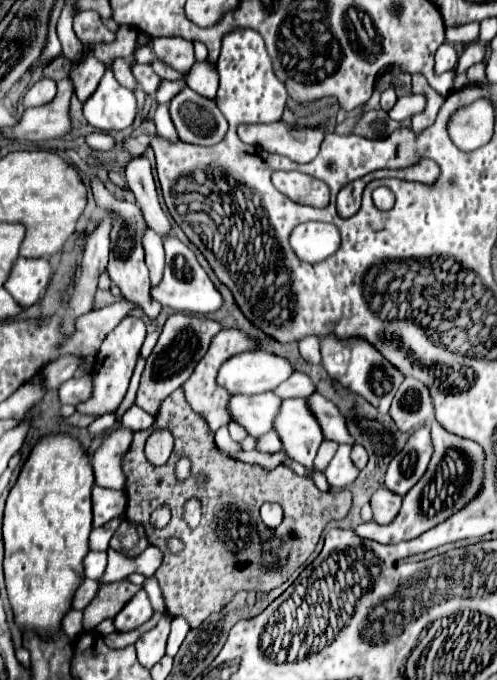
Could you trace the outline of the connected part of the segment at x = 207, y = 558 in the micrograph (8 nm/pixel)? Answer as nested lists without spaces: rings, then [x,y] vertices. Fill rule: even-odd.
[[[178,388],[174,390],[166,400],[162,400],[158,414],[154,416],[154,424],[146,430],[134,432],[132,444],[128,448],[128,452],[122,456],[122,468],[126,474],[126,498],[128,498],[128,506],[126,506],[126,520],[142,526],[148,538],[148,544],[156,546],[156,548],[164,548],[164,538],[168,536],[178,536],[184,540],[184,550],[178,556],[172,556],[166,552],[160,568],[156,570],[154,578],[160,584],[160,590],[166,598],[166,612],[172,616],[184,616],[184,618],[194,618],[198,614],[206,614],[206,618],[212,612],[218,612],[222,608],[222,604],[228,604],[228,600],[232,598],[232,592],[238,590],[262,590],[268,592],[276,586],[280,586],[282,582],[286,582],[286,578],[290,578],[294,574],[294,570],[298,566],[302,566],[308,556],[314,552],[318,538],[322,534],[322,530],[326,528],[328,522],[332,520],[340,520],[348,514],[350,510],[350,502],[352,502],[352,494],[350,490],[342,488],[342,490],[330,490],[330,492],[320,492],[312,480],[302,478],[298,474],[294,474],[288,466],[280,464],[274,470],[266,470],[264,466],[258,464],[246,464],[240,460],[234,460],[226,454],[222,454],[216,444],[214,444],[214,434],[208,428],[208,424],[204,422],[204,418],[194,412],[190,408],[190,404],[184,398],[184,390]],[[156,428],[168,428],[174,434],[174,450],[170,460],[164,466],[152,466],[146,456],[144,456],[144,442],[146,438],[156,430]],[[186,454],[192,460],[192,476],[188,478],[188,482],[176,482],[174,476],[174,462],[178,460],[178,456]],[[204,474],[204,482],[200,484],[200,476]],[[196,496],[202,502],[202,522],[200,526],[192,532],[184,526],[182,520],[182,504],[186,498]],[[262,502],[278,502],[284,508],[284,520],[278,528],[268,528],[262,518],[260,518],[260,506]],[[160,504],[168,504],[172,510],[172,520],[166,528],[154,528],[150,524],[150,514],[152,510],[156,510]]]

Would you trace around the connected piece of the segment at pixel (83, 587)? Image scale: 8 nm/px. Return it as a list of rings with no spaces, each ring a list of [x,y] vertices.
[[[86,578],[86,580],[80,584],[80,588],[76,590],[76,594],[74,594],[72,608],[74,608],[74,610],[84,610],[84,608],[96,598],[98,590],[100,590],[100,584],[98,584],[96,580],[88,580],[88,578]]]

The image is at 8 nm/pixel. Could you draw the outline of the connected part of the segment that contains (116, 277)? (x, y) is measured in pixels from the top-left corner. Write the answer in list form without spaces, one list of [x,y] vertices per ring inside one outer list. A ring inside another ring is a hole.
[[[92,178],[92,192],[96,198],[96,204],[102,208],[112,208],[112,212],[118,212],[118,216],[112,222],[112,230],[110,230],[110,262],[108,268],[110,270],[110,280],[120,288],[122,295],[139,305],[144,313],[150,319],[156,319],[162,310],[160,303],[151,298],[151,283],[148,274],[148,268],[144,264],[144,248],[142,248],[142,236],[146,232],[146,222],[144,216],[140,212],[140,208],[132,202],[126,200],[116,200],[98,178]]]

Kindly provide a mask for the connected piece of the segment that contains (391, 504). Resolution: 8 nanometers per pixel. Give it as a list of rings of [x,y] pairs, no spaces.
[[[380,488],[372,496],[372,512],[374,512],[374,522],[378,524],[390,524],[402,506],[402,498],[390,492],[388,488]]]

